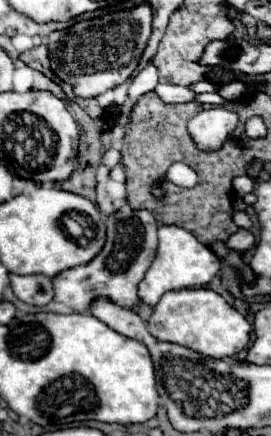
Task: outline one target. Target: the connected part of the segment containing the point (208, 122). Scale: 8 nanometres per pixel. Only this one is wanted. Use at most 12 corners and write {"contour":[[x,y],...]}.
{"contour":[[227,108],[201,110],[187,130],[203,152],[219,150],[239,124]]}

